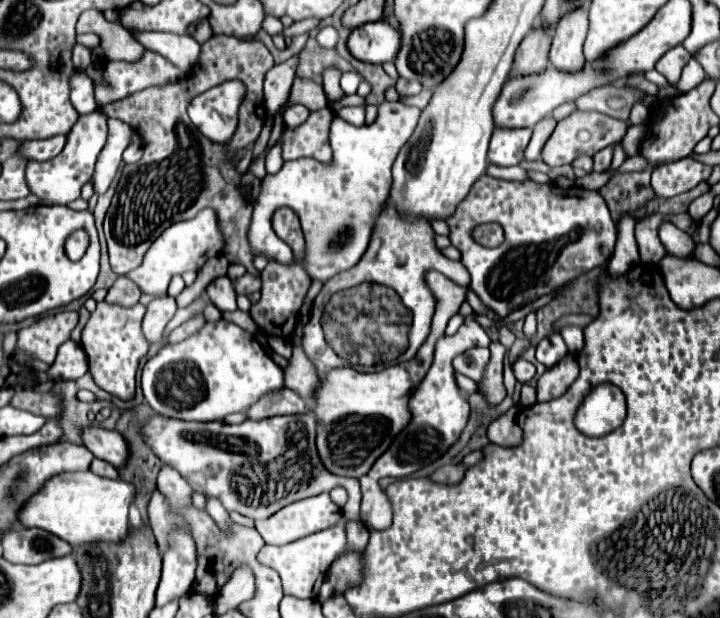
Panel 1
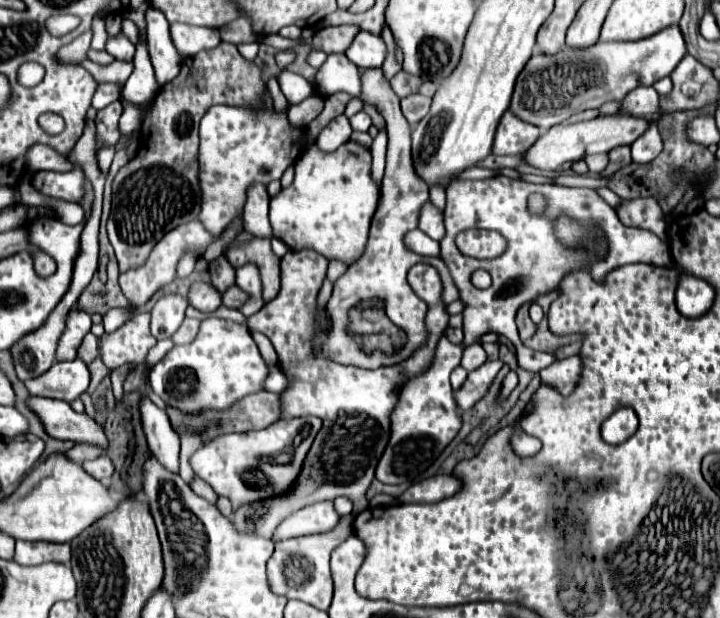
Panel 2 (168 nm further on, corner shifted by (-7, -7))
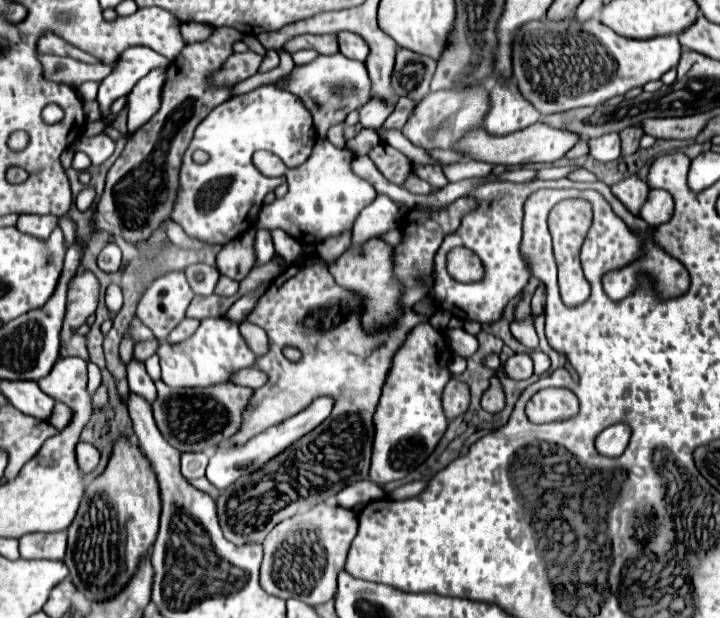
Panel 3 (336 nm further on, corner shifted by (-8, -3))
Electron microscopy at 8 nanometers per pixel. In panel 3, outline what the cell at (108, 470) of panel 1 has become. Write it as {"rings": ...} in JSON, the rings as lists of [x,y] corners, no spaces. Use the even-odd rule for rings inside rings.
{"rings":[[[88,442],[76,444],[76,462],[84,474],[92,472],[96,468],[98,460],[100,460],[100,454],[96,452],[96,448],[92,444],[88,444]]]}

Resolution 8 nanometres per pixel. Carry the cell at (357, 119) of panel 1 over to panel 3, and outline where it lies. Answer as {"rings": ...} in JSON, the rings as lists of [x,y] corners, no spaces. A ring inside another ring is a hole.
{"rings":[[[374,98],[360,108],[360,124],[364,128],[380,128],[384,124],[384,120],[392,114],[392,110],[394,110],[392,104],[384,102],[380,98]]]}

